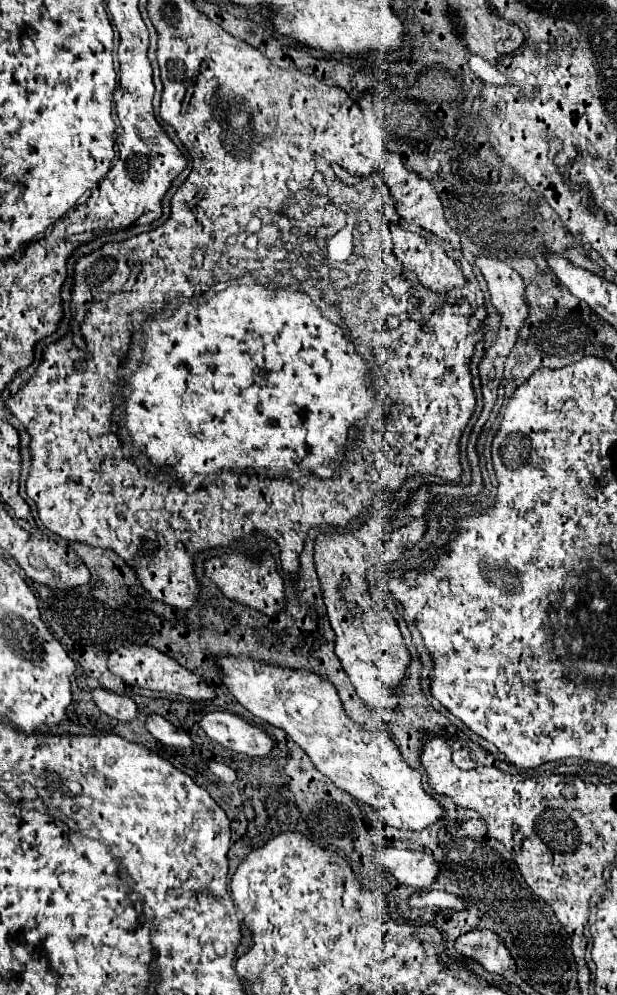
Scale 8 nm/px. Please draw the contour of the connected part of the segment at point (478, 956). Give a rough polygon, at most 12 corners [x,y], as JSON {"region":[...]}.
{"region":[[470,931],[456,951],[486,971],[512,977],[516,963],[492,931]]}

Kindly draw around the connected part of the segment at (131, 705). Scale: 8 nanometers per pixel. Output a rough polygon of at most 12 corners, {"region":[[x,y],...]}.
{"region":[[96,687],[98,709],[112,719],[134,721],[138,707],[130,697]]}

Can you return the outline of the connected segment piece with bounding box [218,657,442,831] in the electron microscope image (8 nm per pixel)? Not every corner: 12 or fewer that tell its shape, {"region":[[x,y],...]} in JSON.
{"region":[[220,657],[224,683],[336,787],[420,831],[442,817],[388,733],[312,671]]}

